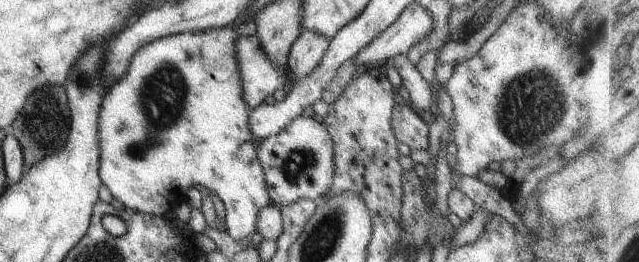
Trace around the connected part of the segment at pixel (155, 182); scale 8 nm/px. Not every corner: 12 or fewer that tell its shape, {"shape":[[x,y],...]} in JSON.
{"shape":[[236,25],[136,50],[102,98],[100,179],[164,216],[270,201]]}

